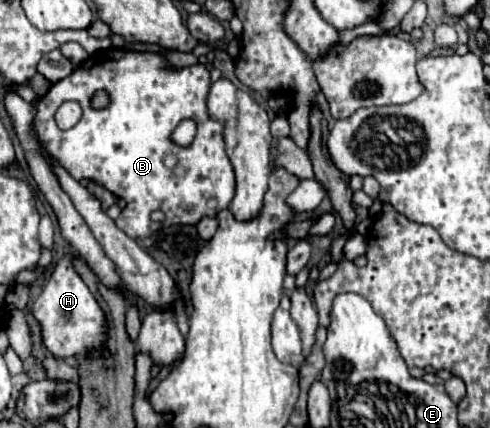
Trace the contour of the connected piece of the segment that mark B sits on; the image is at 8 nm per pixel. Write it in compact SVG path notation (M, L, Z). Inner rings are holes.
M109 49L105 53L91 55L81 67L77 67L69 77L53 83L49 91L37 101L37 135L41 145L55 157L71 177L89 179L107 187L113 195L123 199L127 205L115 219L115 225L127 233L131 239L149 237L167 225L197 225L203 217L215 217L219 211L227 209L235 195L235 171L225 153L221 125L213 121L207 113L207 93L211 81L205 65L197 63L185 69L167 69L163 57L157 53L135 53L125 49ZM95 91L107 91L109 105L103 109L93 109L91 99ZM65 101L77 101L83 107L81 121L69 131L61 131L55 125L55 111ZM193 119L197 123L197 135L189 147L179 147L173 143L171 133L183 121ZM169 155L177 157L175 167L167 167L165 159ZM161 211L165 215L163 223L151 221L151 213Z

